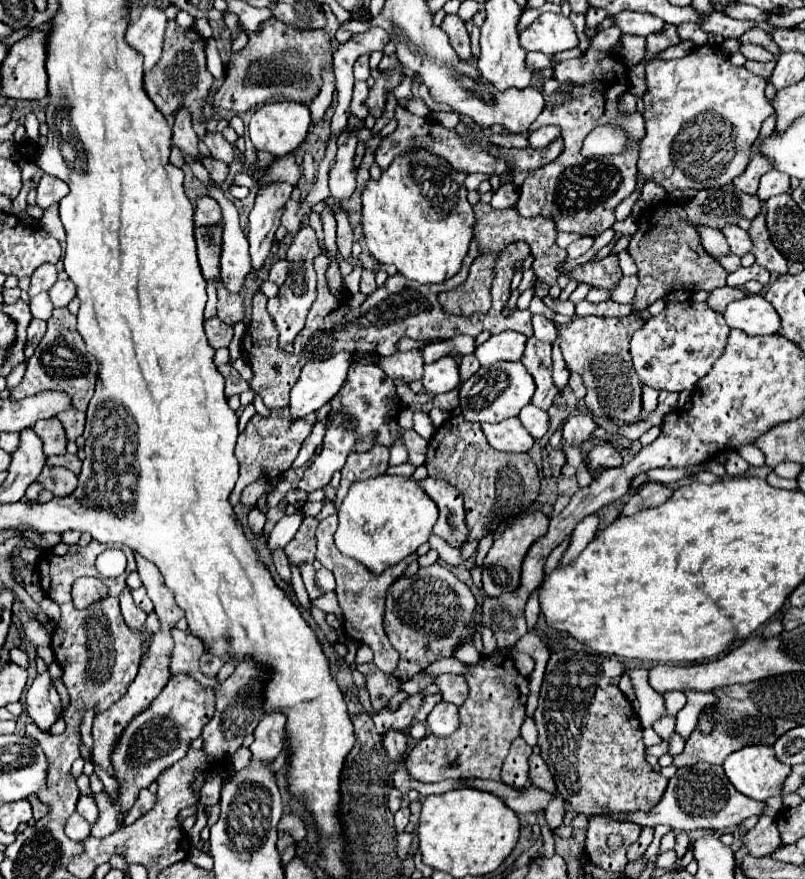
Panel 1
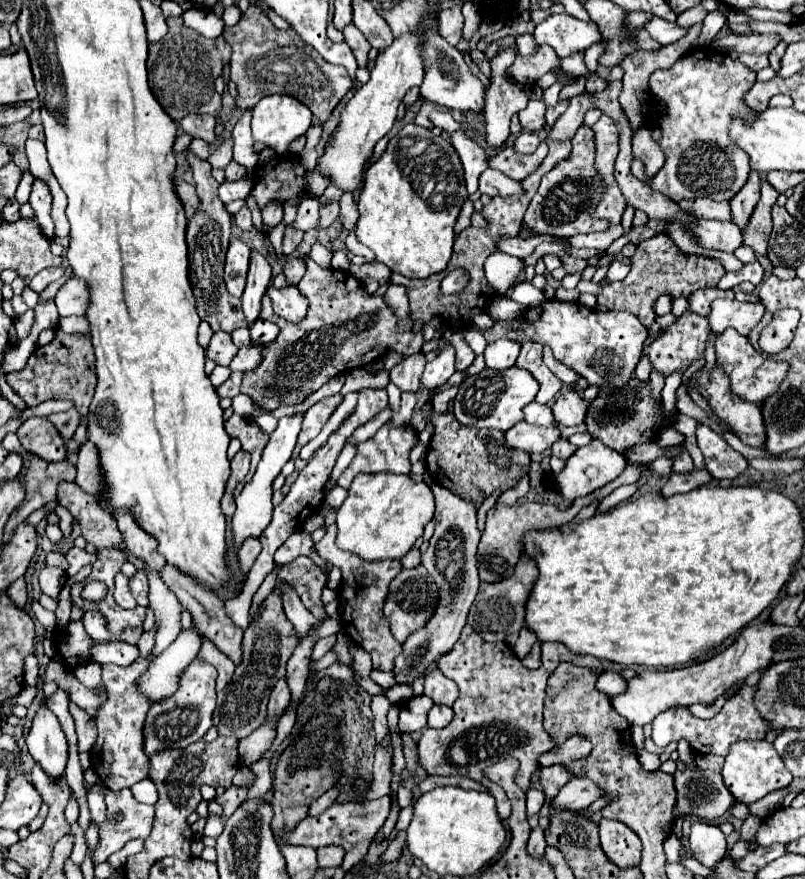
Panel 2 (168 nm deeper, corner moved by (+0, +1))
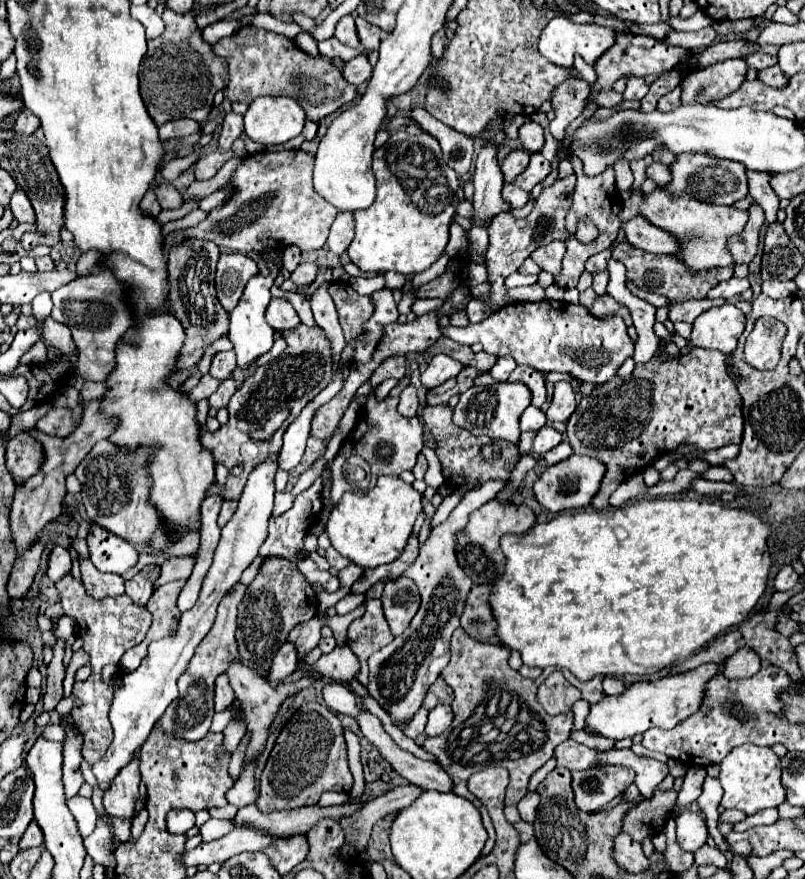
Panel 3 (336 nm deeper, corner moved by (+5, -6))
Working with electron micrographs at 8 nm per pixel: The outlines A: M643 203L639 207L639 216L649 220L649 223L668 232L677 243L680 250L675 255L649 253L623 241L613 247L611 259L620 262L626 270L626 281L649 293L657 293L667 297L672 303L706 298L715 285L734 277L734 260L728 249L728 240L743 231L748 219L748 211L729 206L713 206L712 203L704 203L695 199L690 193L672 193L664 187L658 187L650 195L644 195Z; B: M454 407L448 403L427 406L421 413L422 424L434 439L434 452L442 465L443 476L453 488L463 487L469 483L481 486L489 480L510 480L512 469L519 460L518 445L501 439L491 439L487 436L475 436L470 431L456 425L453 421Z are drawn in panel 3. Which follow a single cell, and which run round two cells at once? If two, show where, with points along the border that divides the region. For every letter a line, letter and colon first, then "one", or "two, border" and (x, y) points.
A: two, border (673, 256), (682, 262), (691, 273), (718, 266), (733, 265)
B: one

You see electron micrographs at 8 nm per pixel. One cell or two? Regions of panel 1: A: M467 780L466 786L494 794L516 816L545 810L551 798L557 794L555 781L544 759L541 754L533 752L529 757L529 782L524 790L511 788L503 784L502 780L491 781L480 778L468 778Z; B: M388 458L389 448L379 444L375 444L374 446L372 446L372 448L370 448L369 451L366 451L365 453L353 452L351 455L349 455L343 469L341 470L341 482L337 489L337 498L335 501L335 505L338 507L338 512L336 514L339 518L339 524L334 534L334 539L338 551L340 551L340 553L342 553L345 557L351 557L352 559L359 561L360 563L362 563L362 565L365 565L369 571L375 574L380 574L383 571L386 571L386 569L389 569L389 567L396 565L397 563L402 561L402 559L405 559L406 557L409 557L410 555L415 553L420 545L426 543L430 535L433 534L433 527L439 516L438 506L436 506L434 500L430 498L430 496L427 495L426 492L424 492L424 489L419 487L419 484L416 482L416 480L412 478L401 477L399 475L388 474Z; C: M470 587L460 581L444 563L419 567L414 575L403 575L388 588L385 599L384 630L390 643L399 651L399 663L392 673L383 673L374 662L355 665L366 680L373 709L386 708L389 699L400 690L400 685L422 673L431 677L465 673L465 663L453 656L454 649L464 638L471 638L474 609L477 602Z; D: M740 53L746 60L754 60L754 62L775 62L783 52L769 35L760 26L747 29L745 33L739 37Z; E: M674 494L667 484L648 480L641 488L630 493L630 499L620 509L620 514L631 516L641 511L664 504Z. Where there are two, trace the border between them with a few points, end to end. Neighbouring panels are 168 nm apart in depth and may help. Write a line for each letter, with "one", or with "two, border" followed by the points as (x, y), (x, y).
A: two, border (529, 782), (542, 788), (554, 794)
B: two, border (387, 472), (354, 482), (338, 506)
C: two, border (452, 656), (436, 659), (420, 672)
D: two, border (740, 42), (760, 44), (775, 58)
E: one

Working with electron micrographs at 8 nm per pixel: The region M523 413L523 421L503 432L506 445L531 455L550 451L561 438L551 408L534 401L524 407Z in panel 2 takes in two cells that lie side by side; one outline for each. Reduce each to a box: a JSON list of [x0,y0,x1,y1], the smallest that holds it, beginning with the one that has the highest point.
[[523,402,556,428],[503,422,560,454]]

